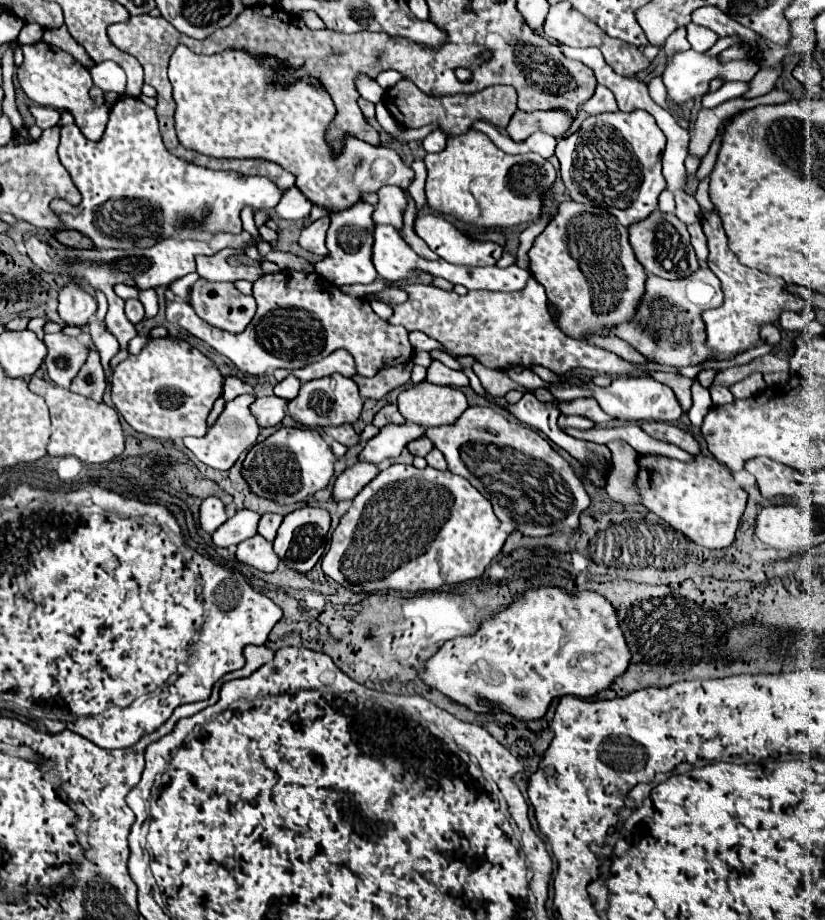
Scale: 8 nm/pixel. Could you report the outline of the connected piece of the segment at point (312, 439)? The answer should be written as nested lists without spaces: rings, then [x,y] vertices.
[[[281,426],[273,436],[255,444],[247,452],[243,462],[243,478],[255,494],[279,504],[293,504],[325,488],[333,476],[333,466],[335,454],[331,452],[331,446],[325,442],[321,432],[313,428]]]

